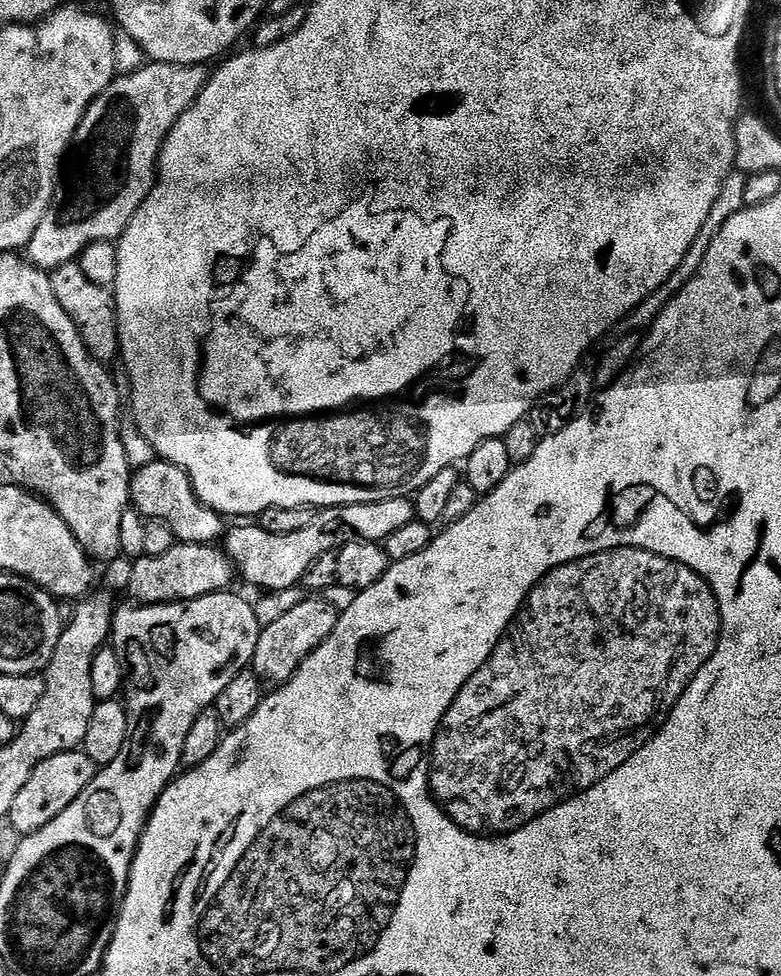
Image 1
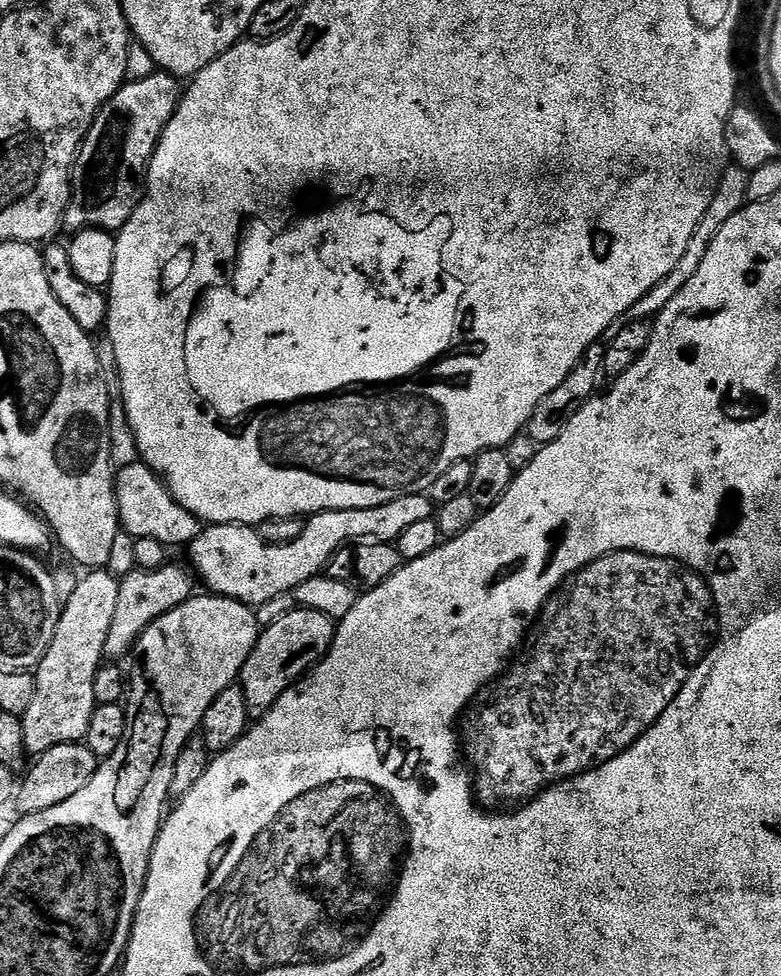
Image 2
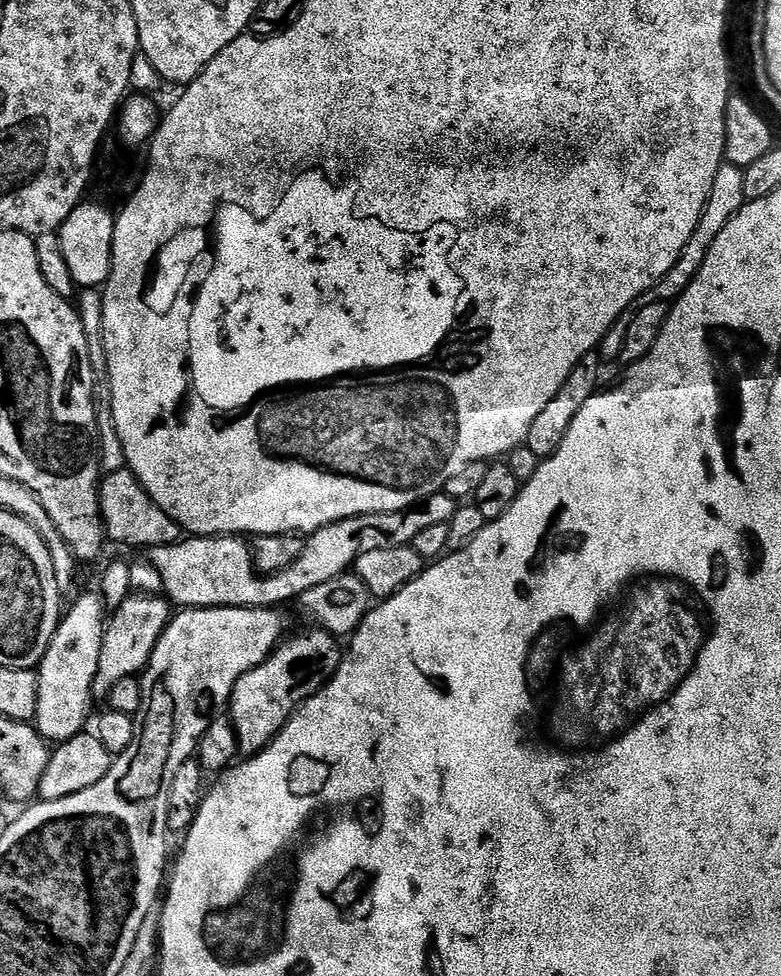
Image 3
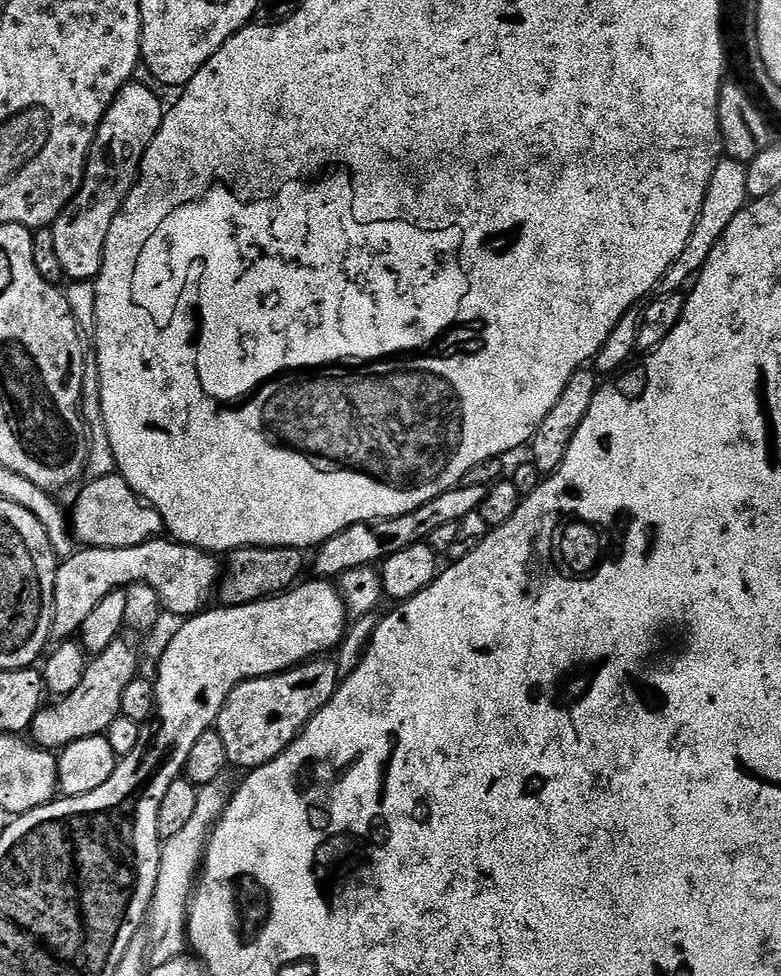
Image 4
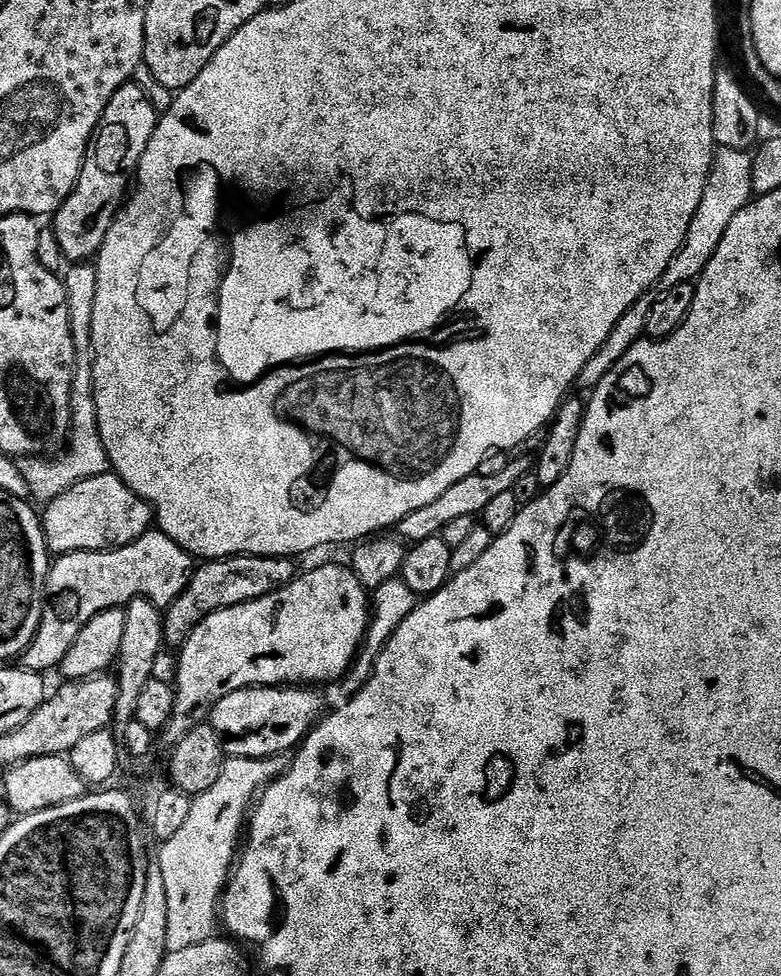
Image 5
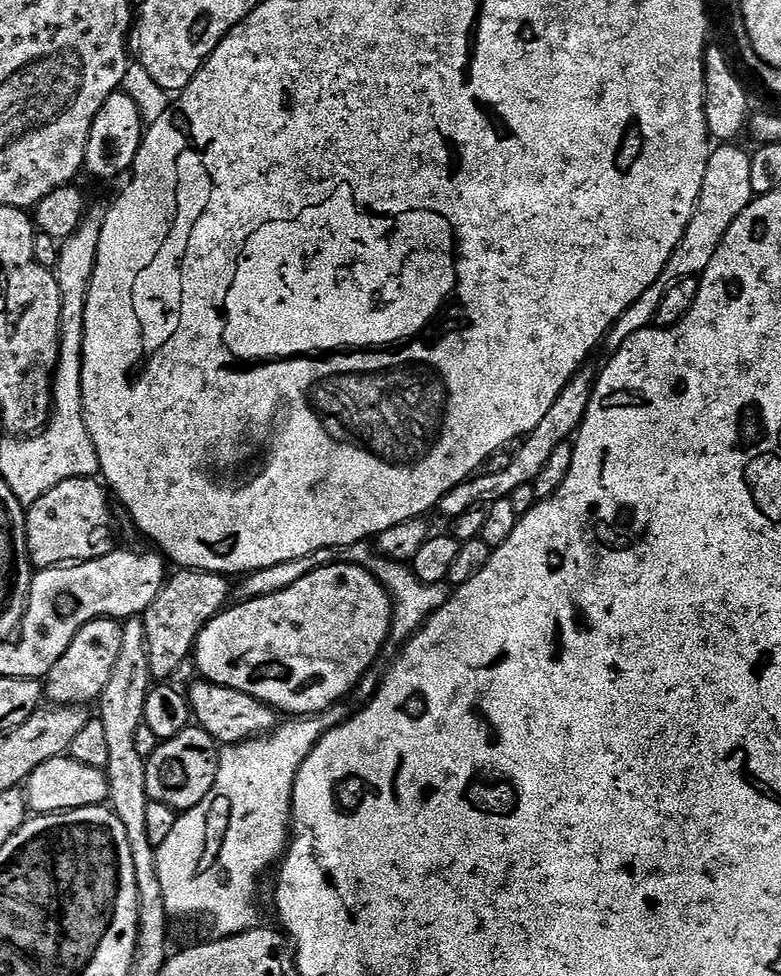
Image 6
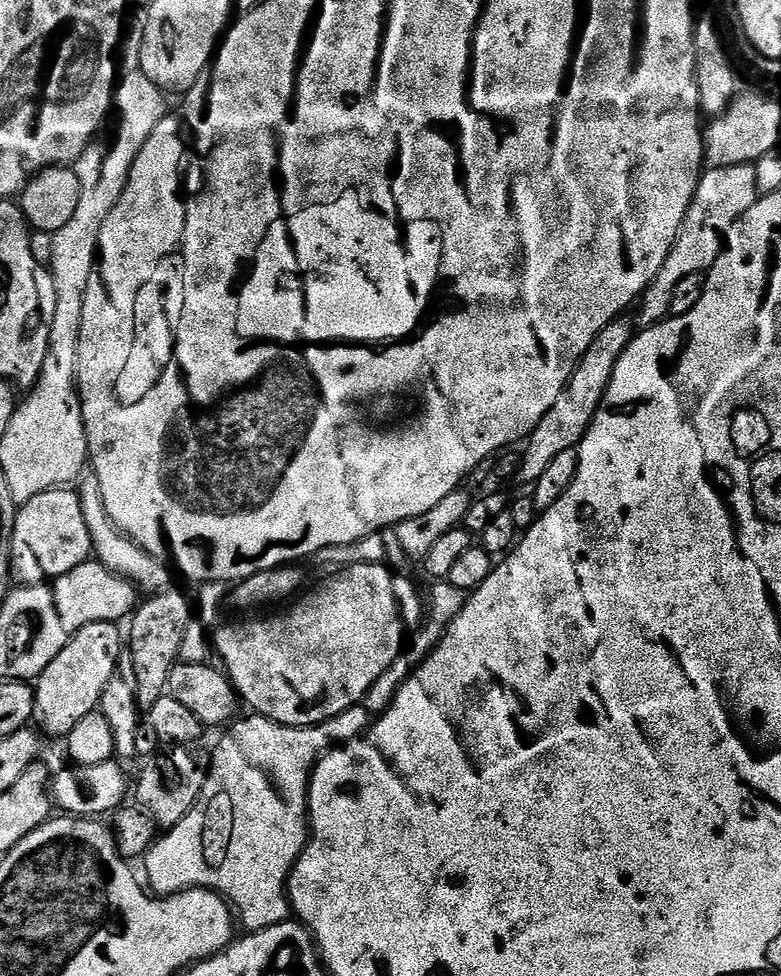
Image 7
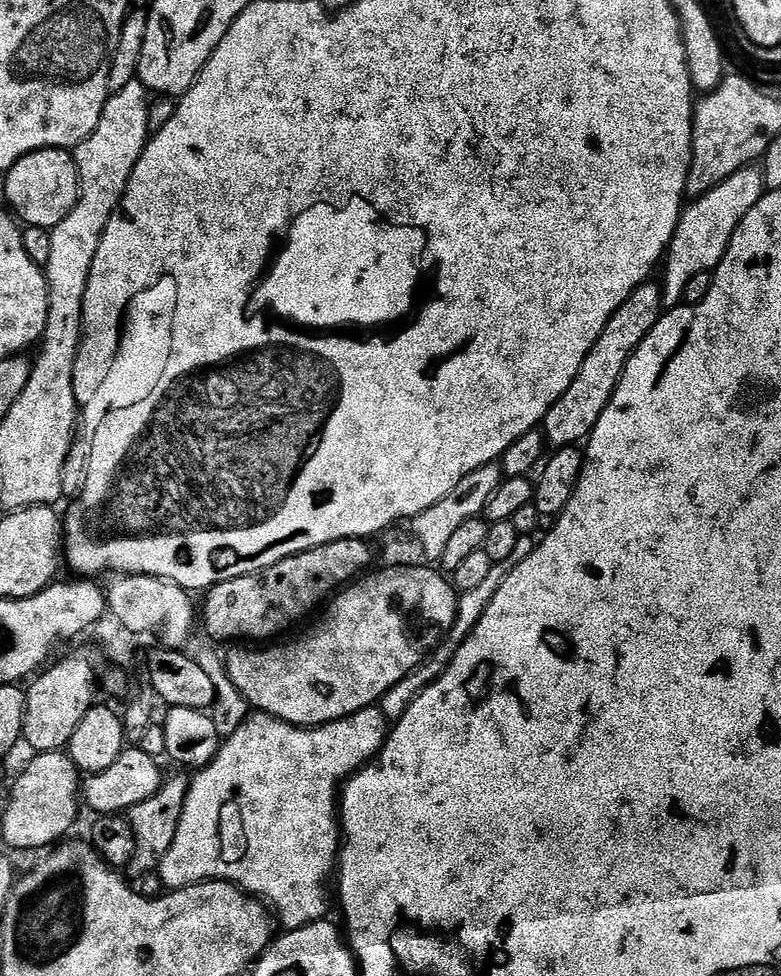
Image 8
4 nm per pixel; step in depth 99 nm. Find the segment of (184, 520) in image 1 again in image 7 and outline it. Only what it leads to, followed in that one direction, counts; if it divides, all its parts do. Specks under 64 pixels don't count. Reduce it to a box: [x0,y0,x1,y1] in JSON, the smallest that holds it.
[12,486,92,585]

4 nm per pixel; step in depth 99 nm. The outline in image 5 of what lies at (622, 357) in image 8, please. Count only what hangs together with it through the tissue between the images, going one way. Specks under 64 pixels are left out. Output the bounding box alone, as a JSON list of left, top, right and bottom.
[395,458,529,546]

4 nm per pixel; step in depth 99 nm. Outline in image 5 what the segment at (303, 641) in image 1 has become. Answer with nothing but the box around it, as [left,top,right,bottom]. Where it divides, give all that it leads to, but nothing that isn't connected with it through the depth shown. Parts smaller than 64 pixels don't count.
[210,686,325,760]

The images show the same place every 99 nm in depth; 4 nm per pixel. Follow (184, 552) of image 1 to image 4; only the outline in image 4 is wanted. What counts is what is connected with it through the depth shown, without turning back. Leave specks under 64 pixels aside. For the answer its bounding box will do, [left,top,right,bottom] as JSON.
[30,638,140,750]

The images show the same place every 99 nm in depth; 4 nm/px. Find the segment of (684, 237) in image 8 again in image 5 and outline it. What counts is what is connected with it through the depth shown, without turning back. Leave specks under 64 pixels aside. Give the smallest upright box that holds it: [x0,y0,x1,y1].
[578,148,753,390]

